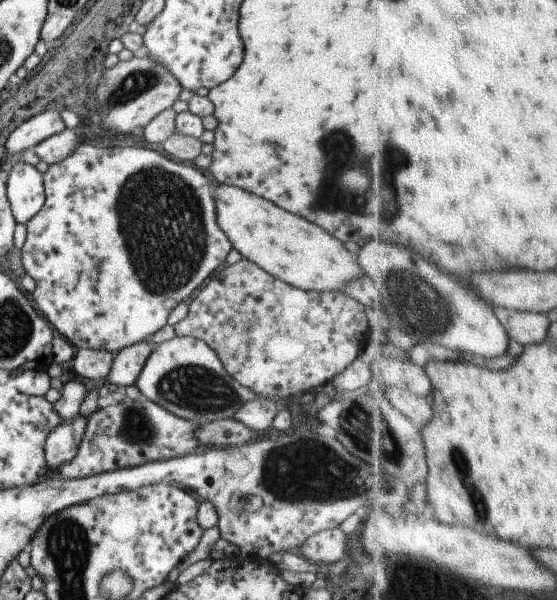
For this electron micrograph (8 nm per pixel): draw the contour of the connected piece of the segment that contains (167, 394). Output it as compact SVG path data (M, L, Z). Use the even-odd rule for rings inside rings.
M177 335L169 341L157 344L134 384L139 388L143 398L158 403L183 419L203 423L231 419L247 402L261 398L229 375L217 352L213 351L208 343L191 336Z

